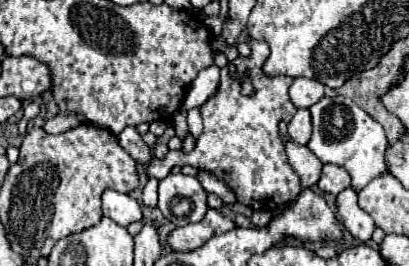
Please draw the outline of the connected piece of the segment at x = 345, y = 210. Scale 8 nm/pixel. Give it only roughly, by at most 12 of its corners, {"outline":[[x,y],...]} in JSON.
{"outline":[[352,188],[336,196],[336,216],[360,242],[372,238],[374,220]]}

